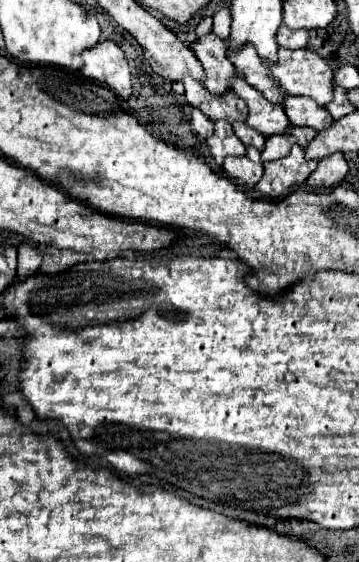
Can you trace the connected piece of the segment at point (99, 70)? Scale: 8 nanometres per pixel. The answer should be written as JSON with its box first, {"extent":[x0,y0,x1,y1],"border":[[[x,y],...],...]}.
{"extent":[82,40,132,98],"border":[[[112,40],[98,42],[94,48],[82,52],[82,74],[108,84],[116,96],[128,98],[132,94],[132,74],[128,60],[120,46]]]}

